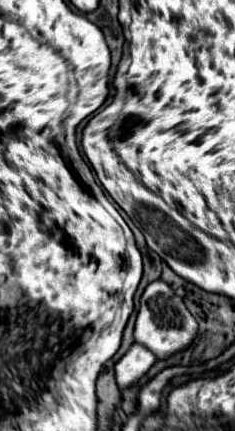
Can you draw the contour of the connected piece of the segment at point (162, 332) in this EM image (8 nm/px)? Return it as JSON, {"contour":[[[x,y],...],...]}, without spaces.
{"contour":[[[162,279],[152,281],[140,297],[140,313],[136,317],[134,339],[146,349],[150,349],[156,355],[156,359],[164,361],[164,359],[174,357],[174,353],[182,353],[182,349],[188,349],[196,333],[198,333],[198,321],[186,309],[182,297],[178,297],[174,289]]]}

